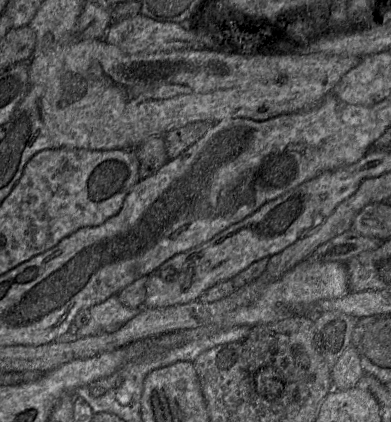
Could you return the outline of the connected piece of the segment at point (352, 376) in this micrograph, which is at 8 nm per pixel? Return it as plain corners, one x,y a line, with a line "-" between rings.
349,347
331,369
333,390
348,390
359,385
364,376
360,358
353,347

